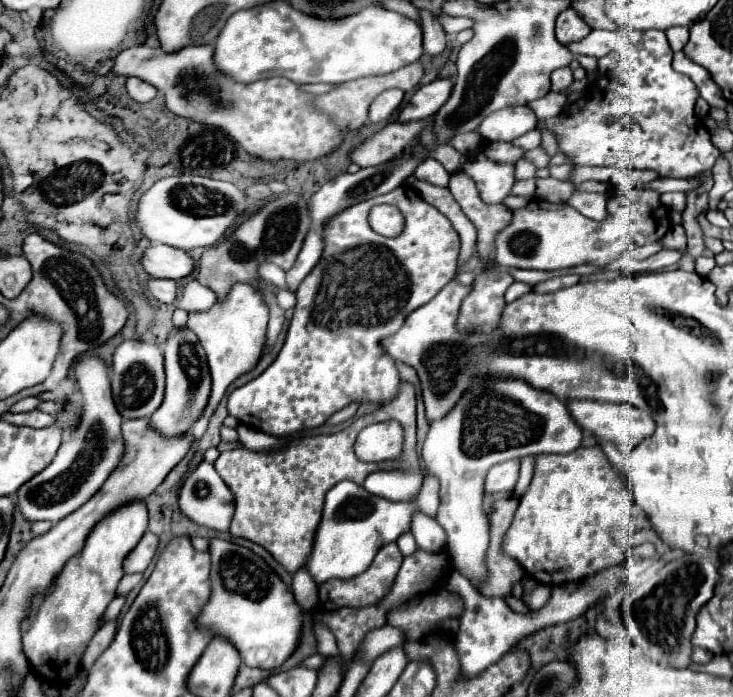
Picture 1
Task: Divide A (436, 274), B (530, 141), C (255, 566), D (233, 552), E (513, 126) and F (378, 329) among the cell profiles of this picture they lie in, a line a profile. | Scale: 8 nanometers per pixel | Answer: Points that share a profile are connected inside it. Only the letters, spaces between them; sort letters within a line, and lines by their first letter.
A F
B
C D
E

